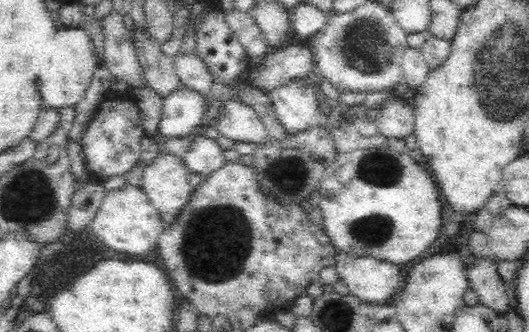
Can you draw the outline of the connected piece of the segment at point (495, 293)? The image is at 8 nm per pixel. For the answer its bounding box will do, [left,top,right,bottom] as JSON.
[465,258,509,316]

